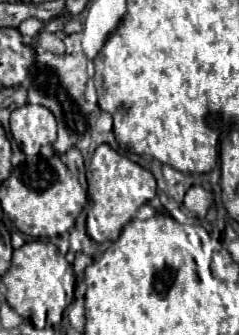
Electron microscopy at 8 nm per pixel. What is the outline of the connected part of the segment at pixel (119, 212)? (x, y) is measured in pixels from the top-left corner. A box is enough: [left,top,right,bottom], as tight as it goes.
[89,144,155,240]

